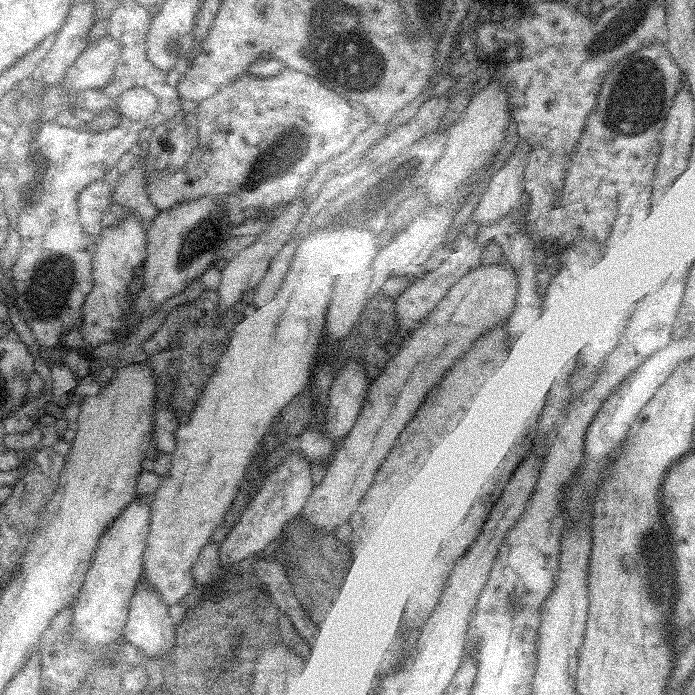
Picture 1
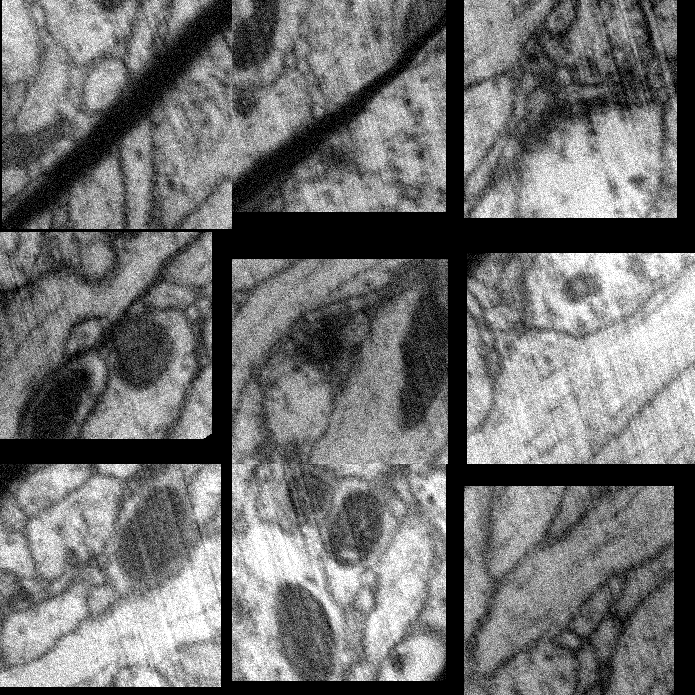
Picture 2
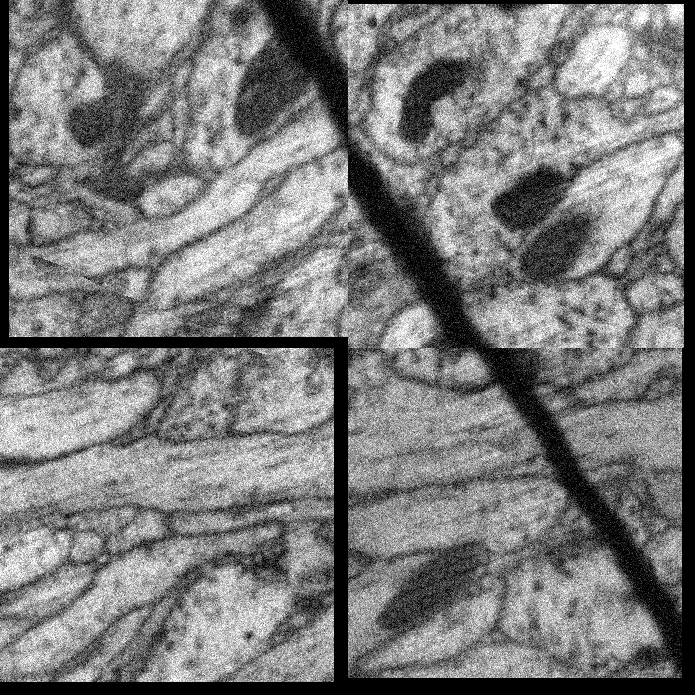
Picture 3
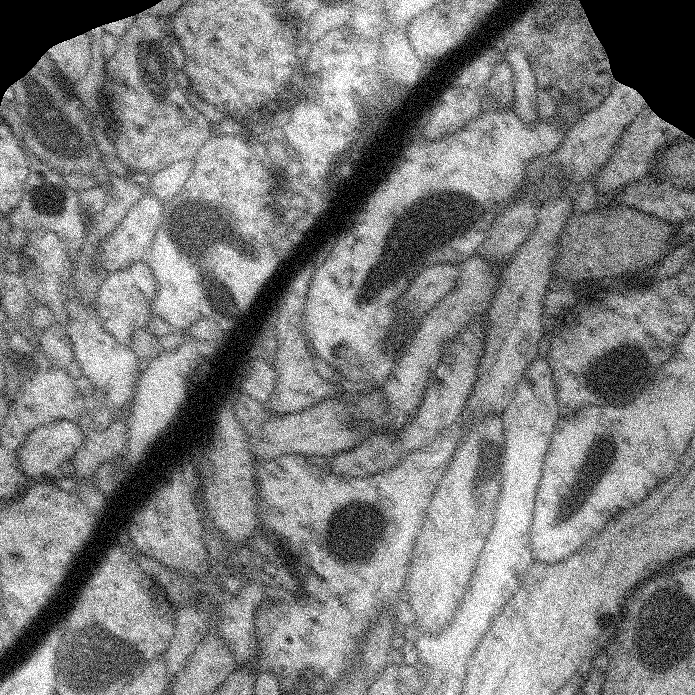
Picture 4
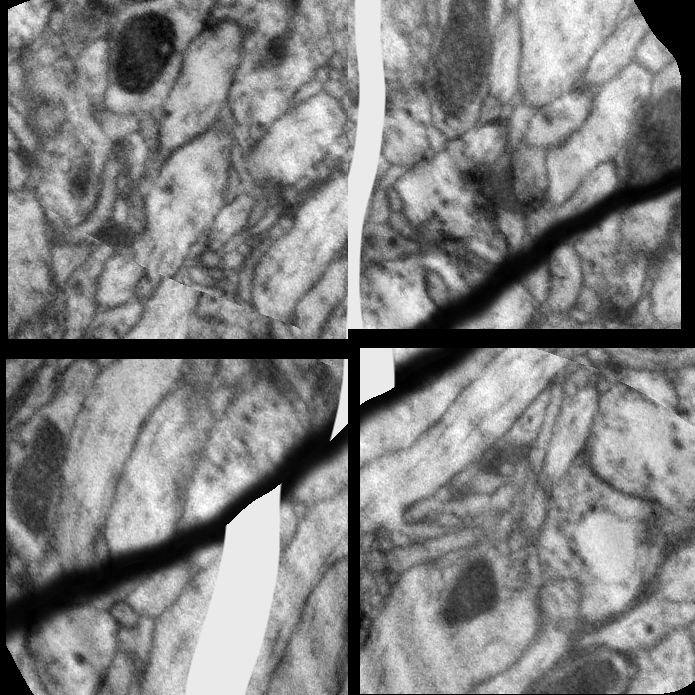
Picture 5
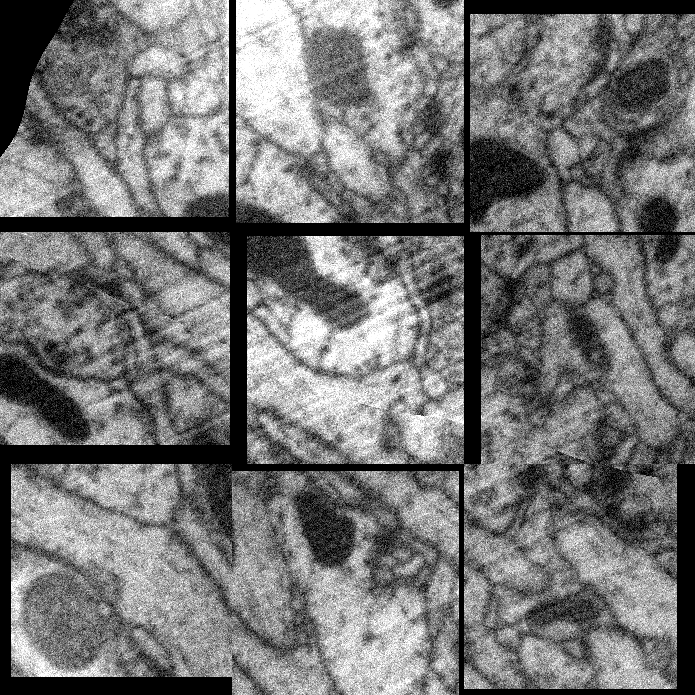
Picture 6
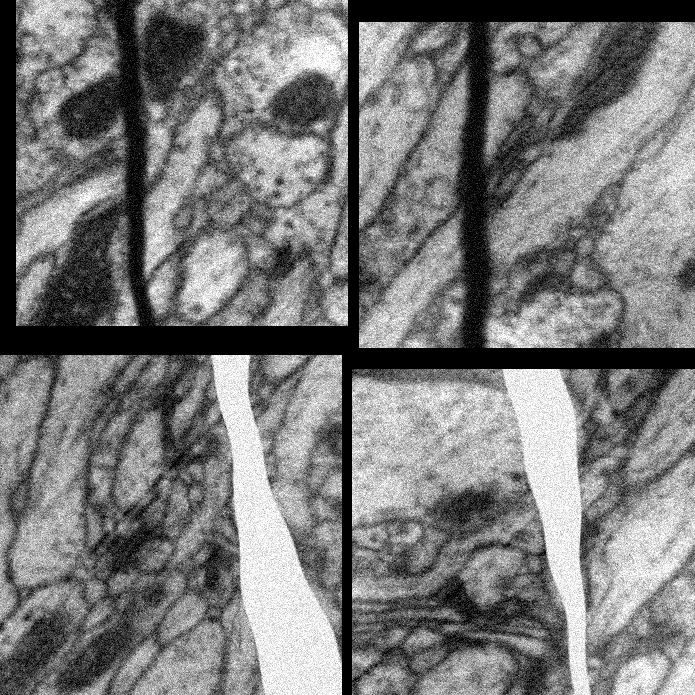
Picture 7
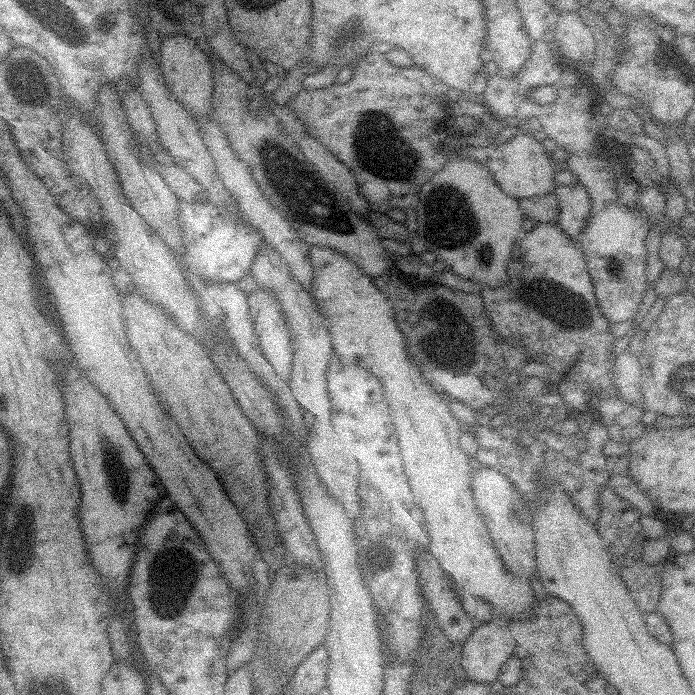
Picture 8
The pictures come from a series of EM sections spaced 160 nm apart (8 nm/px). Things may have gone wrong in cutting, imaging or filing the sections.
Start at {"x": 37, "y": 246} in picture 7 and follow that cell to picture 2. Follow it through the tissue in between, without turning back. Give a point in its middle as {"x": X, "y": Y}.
{"x": 71, "y": 532}

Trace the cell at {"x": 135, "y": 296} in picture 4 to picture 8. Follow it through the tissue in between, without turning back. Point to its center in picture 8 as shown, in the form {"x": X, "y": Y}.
{"x": 574, "y": 201}

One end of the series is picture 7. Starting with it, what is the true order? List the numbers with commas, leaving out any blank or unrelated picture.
7, 5, 2, 3, 6, 4, 8, 1

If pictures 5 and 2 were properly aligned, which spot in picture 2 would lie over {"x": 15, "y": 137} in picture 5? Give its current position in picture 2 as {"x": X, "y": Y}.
{"x": 240, "y": 615}

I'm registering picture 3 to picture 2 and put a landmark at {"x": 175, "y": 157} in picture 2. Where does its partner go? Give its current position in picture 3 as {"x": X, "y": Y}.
{"x": 239, "y": 388}

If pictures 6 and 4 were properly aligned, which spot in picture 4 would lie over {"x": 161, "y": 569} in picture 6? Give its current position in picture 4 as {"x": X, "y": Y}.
{"x": 552, "y": 600}

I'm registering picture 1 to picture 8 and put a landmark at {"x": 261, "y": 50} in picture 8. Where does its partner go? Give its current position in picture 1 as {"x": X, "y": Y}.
{"x": 428, "y": 75}

